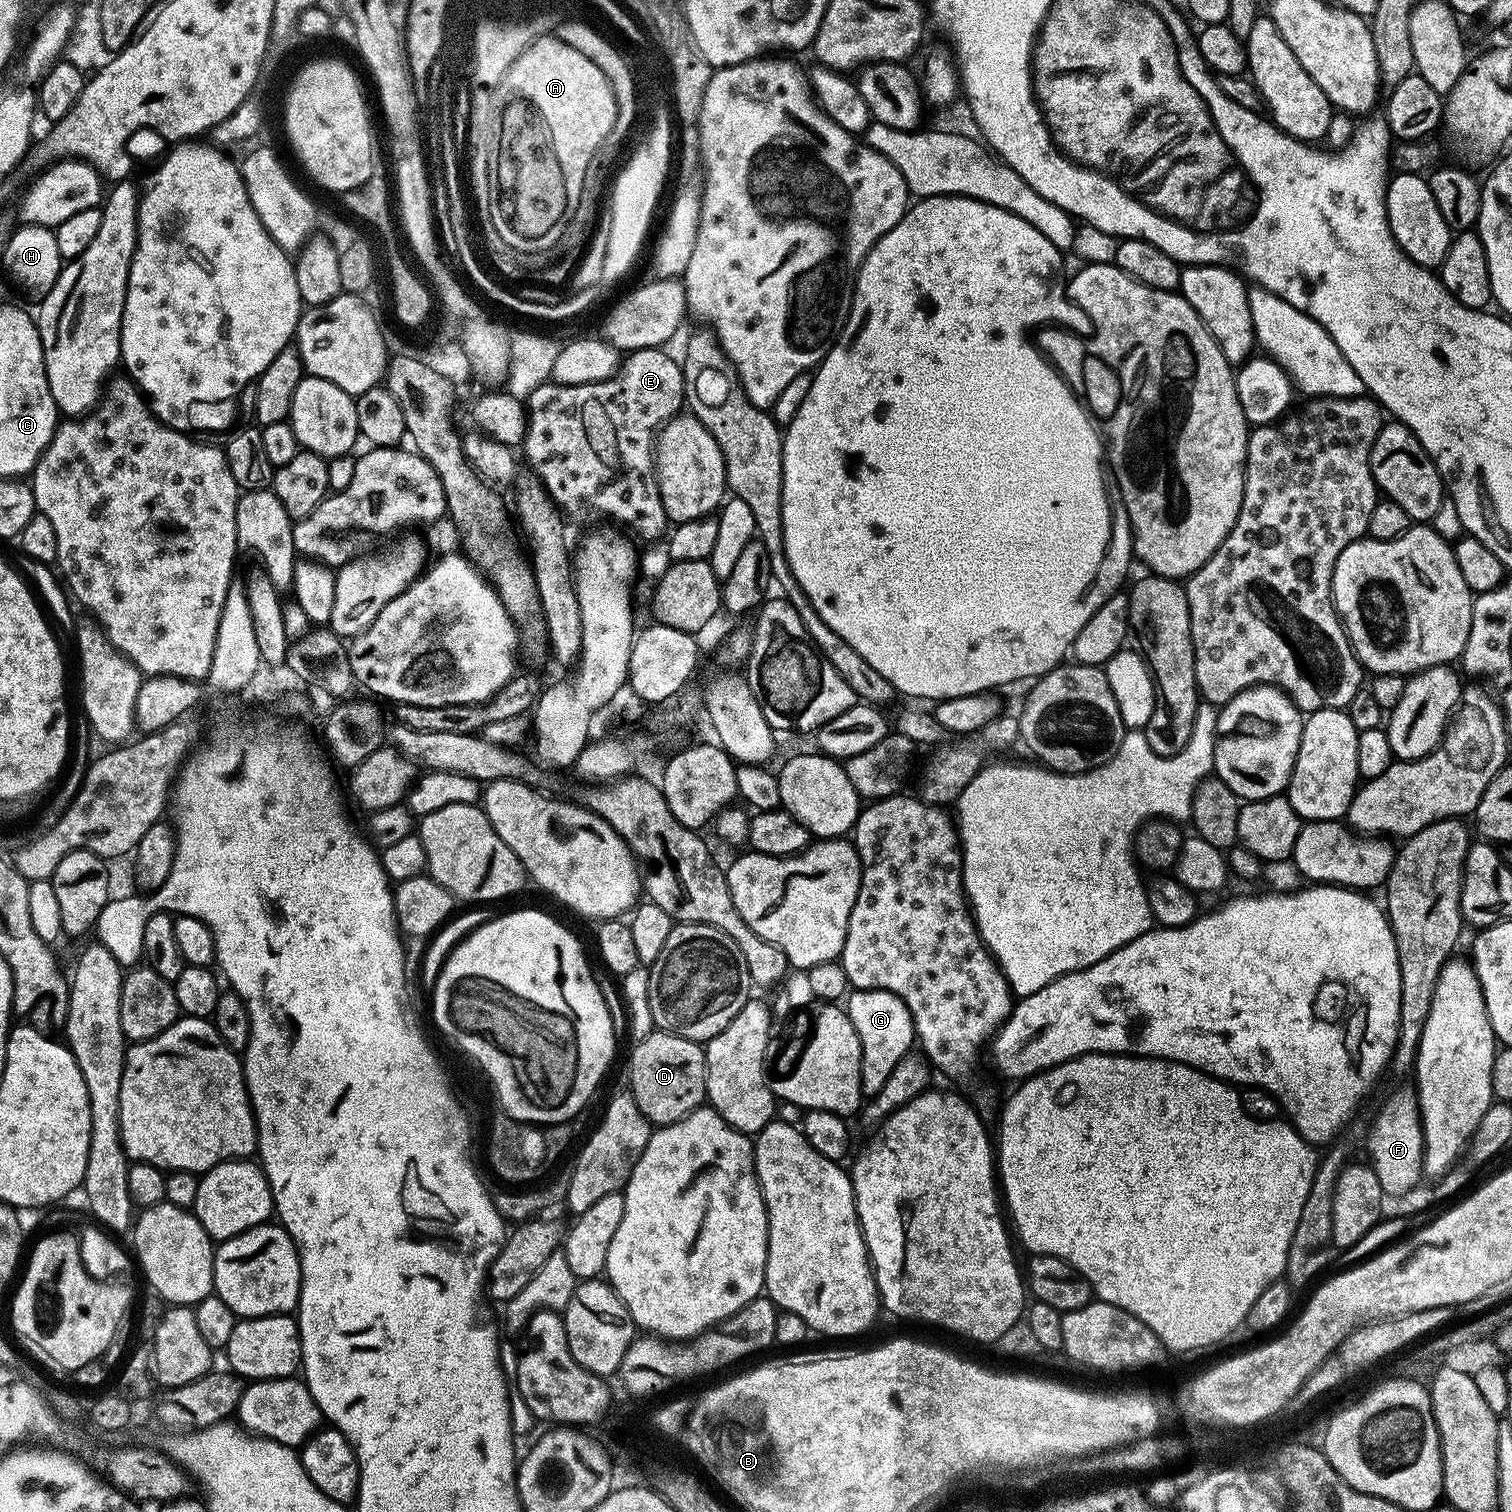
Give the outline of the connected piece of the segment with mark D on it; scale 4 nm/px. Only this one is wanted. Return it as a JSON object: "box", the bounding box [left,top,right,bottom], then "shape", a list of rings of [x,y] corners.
{"box":[628,1030,706,1125],"shape":[[[653,1030],[645,1040],[635,1041],[634,1047],[632,1061],[628,1064],[628,1080],[632,1083],[630,1094],[638,1102],[638,1110],[642,1110],[652,1125],[678,1122],[705,1103],[706,1062],[704,1048],[697,1041]]]}

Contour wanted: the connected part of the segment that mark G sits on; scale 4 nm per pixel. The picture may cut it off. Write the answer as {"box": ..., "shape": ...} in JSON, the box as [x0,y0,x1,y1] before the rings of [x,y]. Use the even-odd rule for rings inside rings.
{"box":[846,988,914,1098],"shape":[[[877,988],[852,990],[846,996],[846,1011],[862,1046],[860,1063],[860,1091],[871,1098],[886,1086],[886,1078],[914,1048],[914,1029],[912,1015],[905,1004],[894,994]]]}

